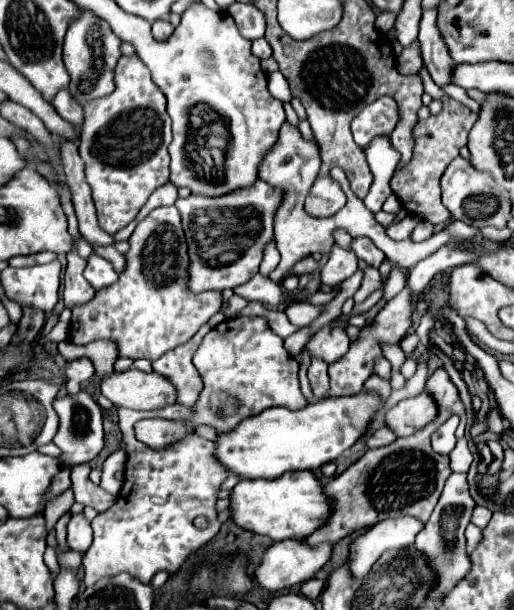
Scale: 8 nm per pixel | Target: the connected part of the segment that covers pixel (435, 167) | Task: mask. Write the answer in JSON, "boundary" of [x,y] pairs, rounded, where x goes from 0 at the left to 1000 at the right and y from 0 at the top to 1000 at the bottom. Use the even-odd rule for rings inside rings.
{"boundary":[[[827,108],[823,110],[815,125],[823,134],[825,151],[835,154],[840,162],[858,164],[860,180],[852,190],[837,190],[833,197],[821,197],[809,203],[809,210],[805,210],[805,226],[809,226],[805,256],[794,272],[767,282],[759,305],[798,351],[817,351],[825,361],[833,361],[840,367],[864,367],[875,357],[875,348],[856,331],[856,289],[864,285],[868,272],[891,256],[891,246],[899,239],[907,239],[911,216],[922,207],[930,190],[911,174],[887,167],[860,144],[848,141]]]}

